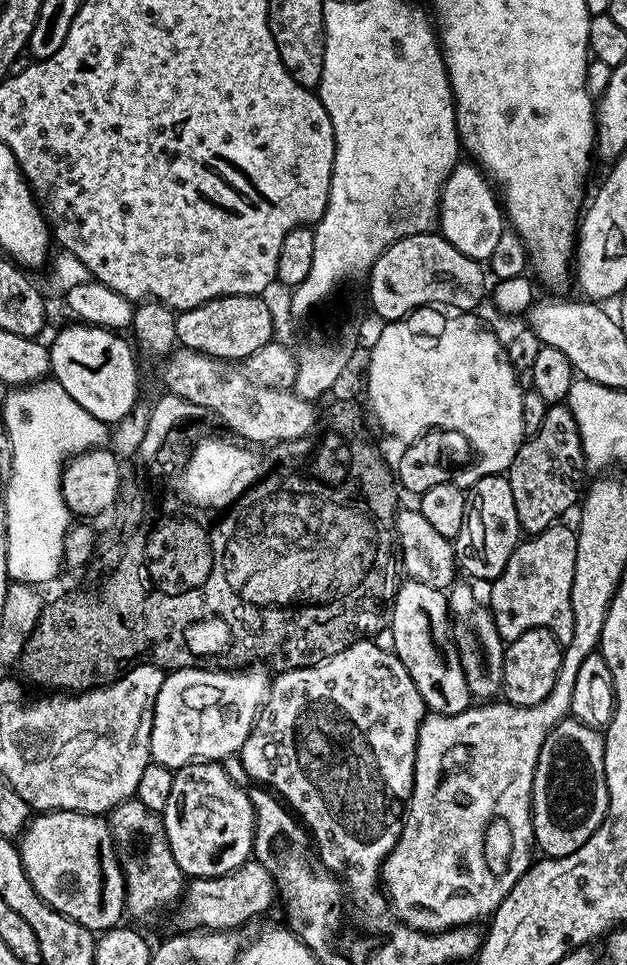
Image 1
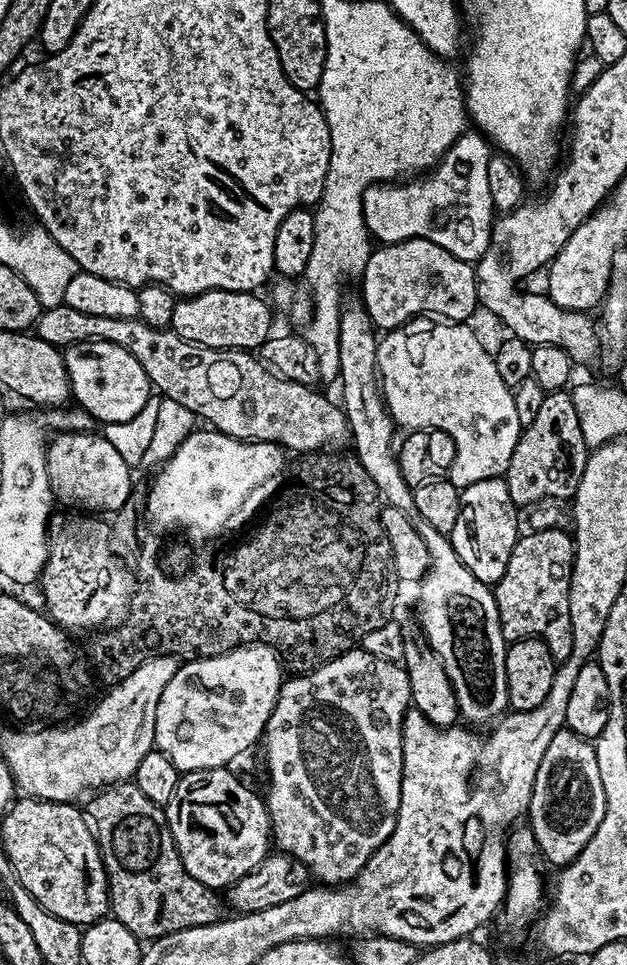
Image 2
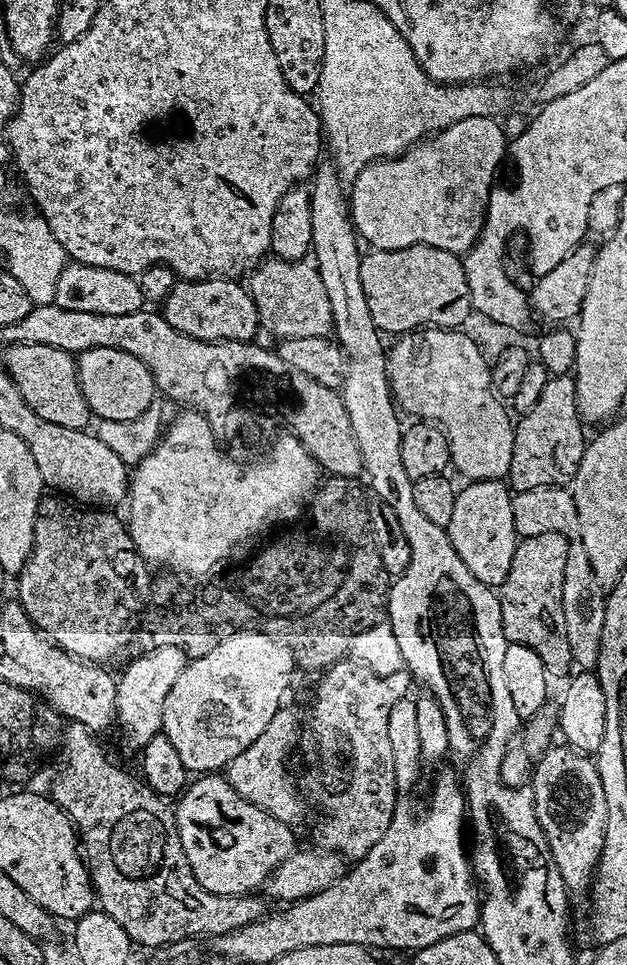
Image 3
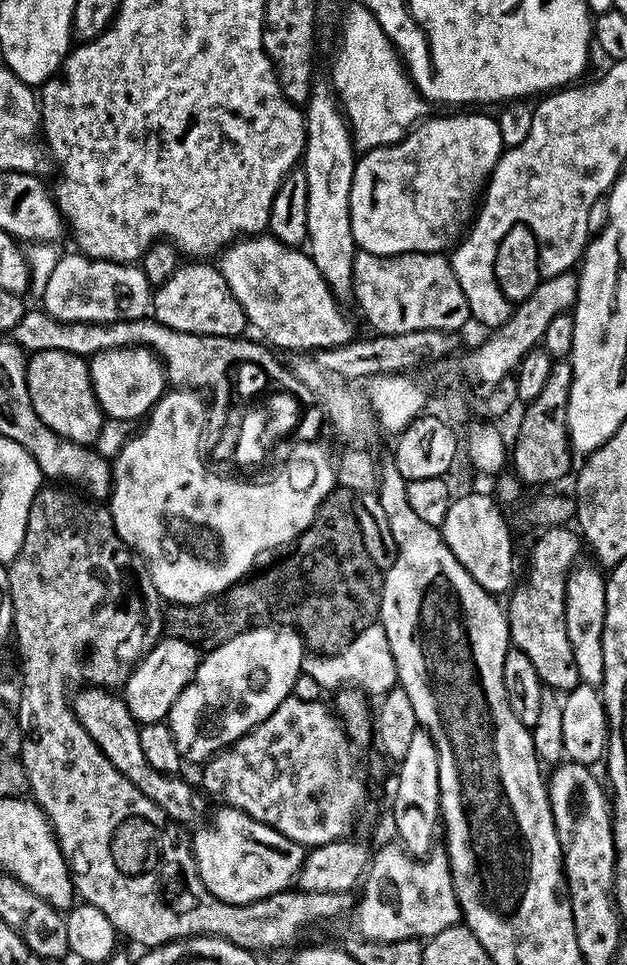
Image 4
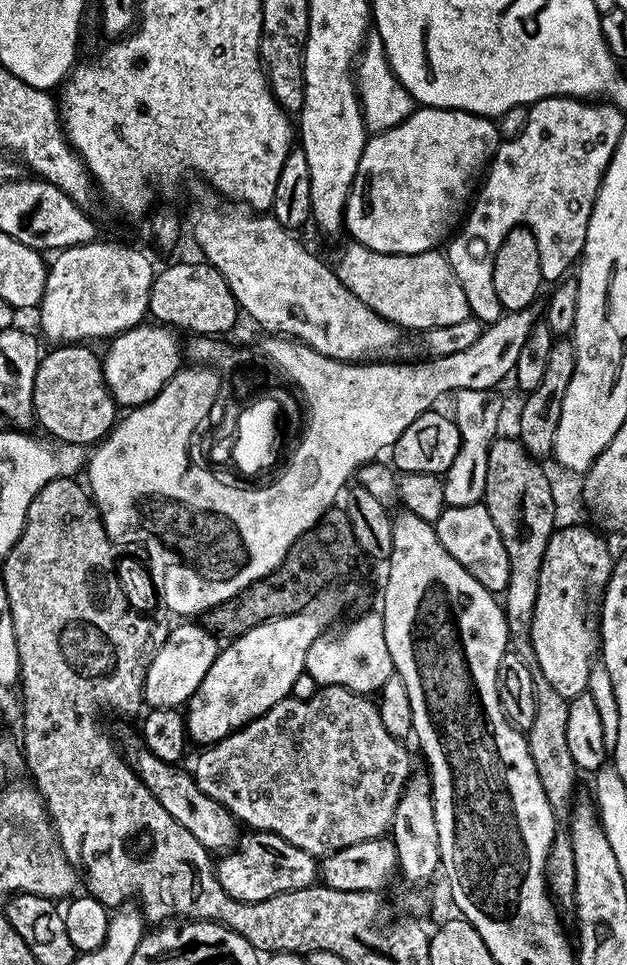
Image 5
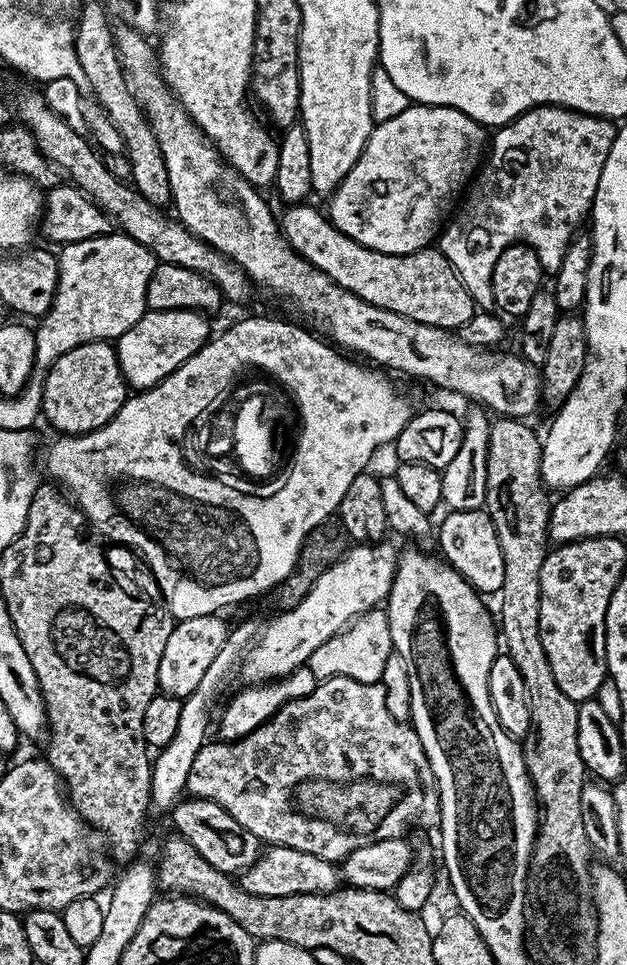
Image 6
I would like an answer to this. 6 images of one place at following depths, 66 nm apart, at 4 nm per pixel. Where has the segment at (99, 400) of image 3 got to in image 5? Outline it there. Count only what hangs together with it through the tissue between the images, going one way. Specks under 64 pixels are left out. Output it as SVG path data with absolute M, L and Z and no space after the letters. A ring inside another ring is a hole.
M141 322L119 336L111 337L108 353L103 353L104 377L110 394L121 409L131 410L150 402L182 367L182 340L172 328L159 322Z

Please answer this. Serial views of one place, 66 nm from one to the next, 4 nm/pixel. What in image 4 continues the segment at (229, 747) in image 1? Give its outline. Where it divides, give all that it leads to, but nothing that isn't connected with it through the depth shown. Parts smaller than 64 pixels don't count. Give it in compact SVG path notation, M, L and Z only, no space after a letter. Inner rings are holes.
M288 626L249 628L247 632L230 638L226 643L211 649L201 659L194 678L178 694L166 721L174 734L181 757L193 760L197 766L212 759L216 753L229 748L235 740L241 740L247 732L258 726L287 698L293 695L296 679L302 675L306 645L303 635Z

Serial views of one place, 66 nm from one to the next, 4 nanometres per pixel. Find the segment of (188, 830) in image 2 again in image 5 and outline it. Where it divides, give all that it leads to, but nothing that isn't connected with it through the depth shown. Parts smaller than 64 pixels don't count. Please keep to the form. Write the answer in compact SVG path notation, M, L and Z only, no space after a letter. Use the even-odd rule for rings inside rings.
M255 830L241 835L238 850L221 855L215 869L218 882L222 882L222 890L246 902L258 902L274 894L309 888L318 880L317 857L272 832Z

